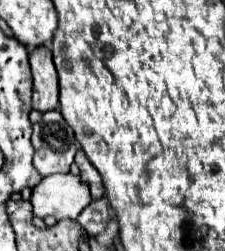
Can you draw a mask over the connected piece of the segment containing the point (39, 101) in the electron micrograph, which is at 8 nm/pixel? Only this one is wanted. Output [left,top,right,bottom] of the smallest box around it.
[30,44,58,112]

